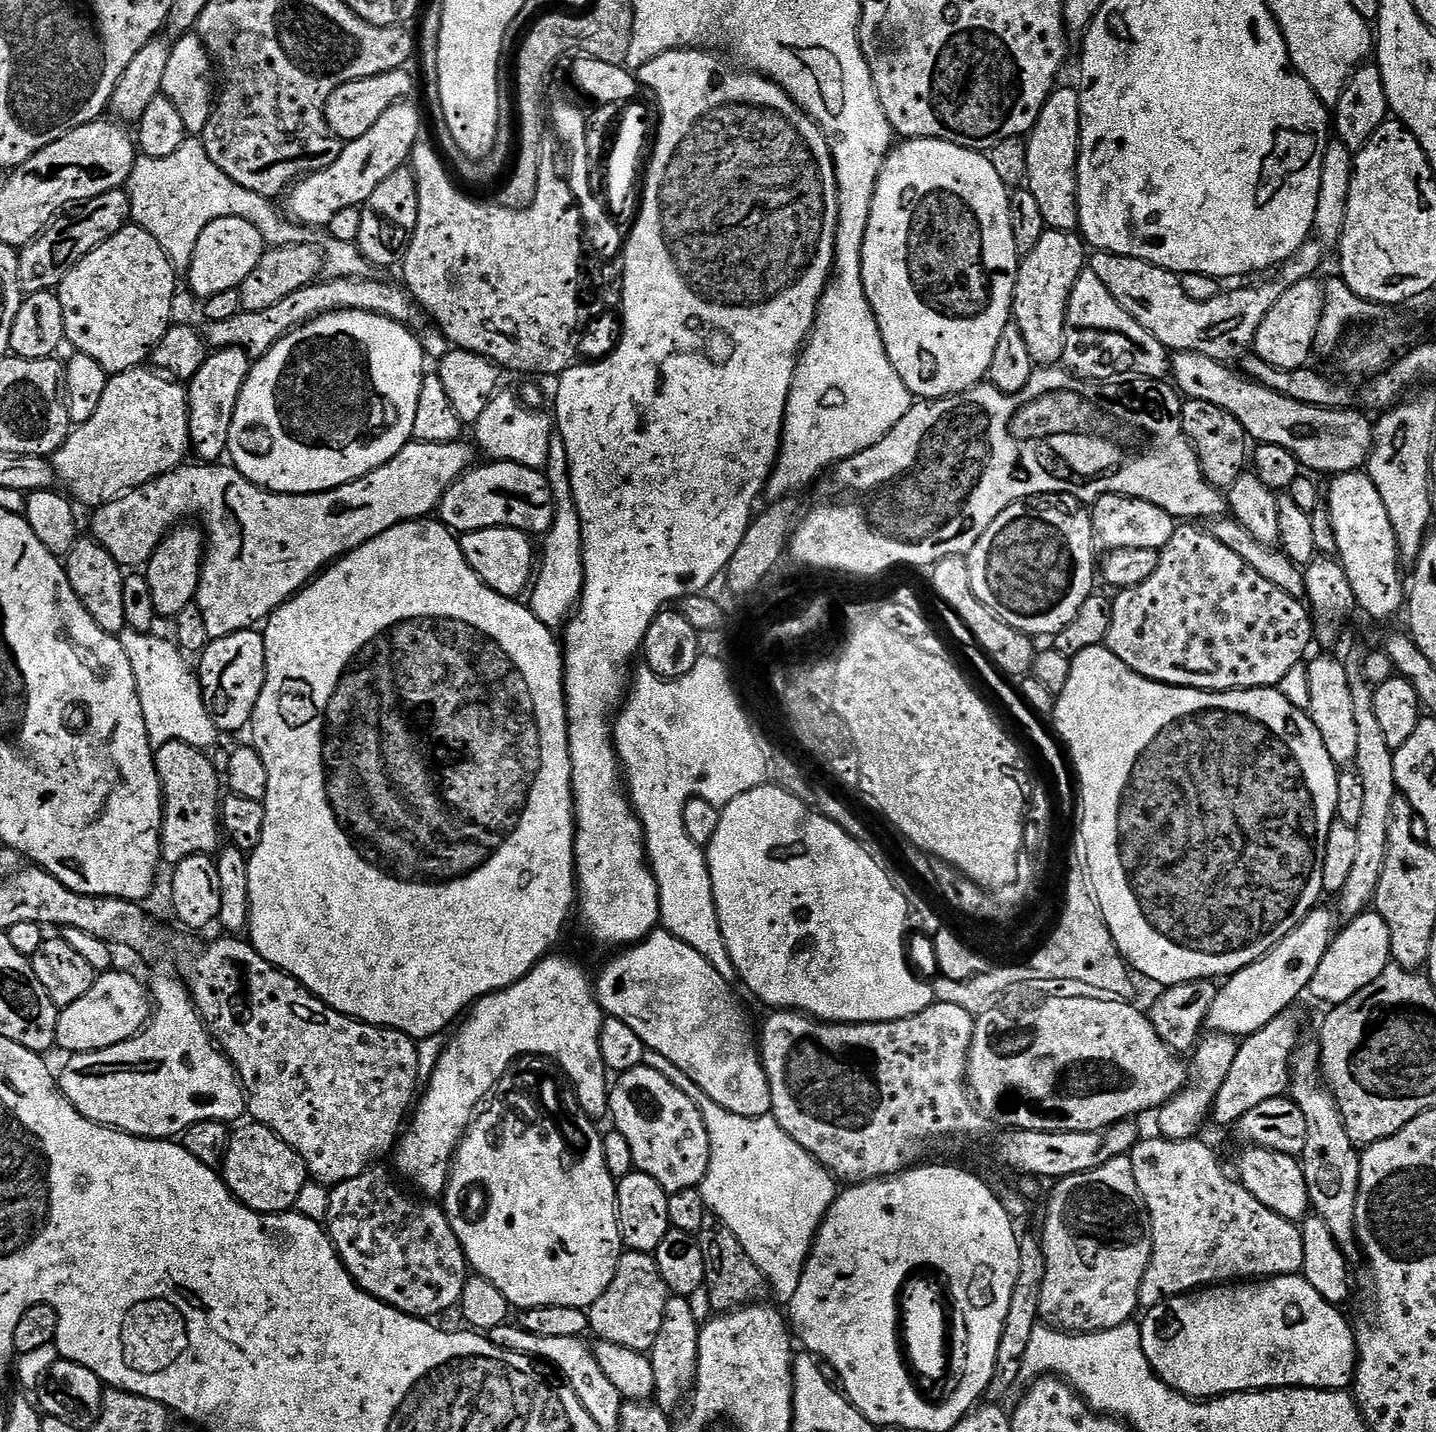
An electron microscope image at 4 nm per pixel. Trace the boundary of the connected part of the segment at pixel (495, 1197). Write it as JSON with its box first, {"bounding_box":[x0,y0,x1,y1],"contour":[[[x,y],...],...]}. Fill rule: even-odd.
{"bounding_box":[442,1084,622,1310],"contour":[[[540,1084],[540,1096],[536,1096],[536,1092],[532,1092],[532,1100],[528,1100],[528,1108],[524,1108],[524,1104],[520,1104],[520,1100],[516,1100],[516,1104],[508,1104],[508,1108],[504,1108],[504,1104],[500,1104],[500,1108],[495,1108],[489,1103],[473,1119],[467,1136],[460,1141],[460,1146],[456,1149],[456,1155],[452,1158],[452,1167],[448,1174],[448,1186],[442,1197],[443,1210],[462,1246],[464,1256],[468,1259],[471,1271],[477,1276],[484,1276],[490,1282],[494,1282],[494,1286],[498,1286],[498,1290],[502,1290],[502,1294],[506,1294],[509,1305],[513,1309],[574,1306],[587,1310],[595,1300],[602,1298],[606,1286],[610,1286],[610,1282],[614,1282],[614,1270],[622,1255],[620,1223],[616,1213],[617,1181],[612,1179],[610,1170],[606,1170],[604,1137],[601,1129],[596,1128],[599,1127],[582,1111],[575,1095],[564,1096],[564,1092],[560,1092],[560,1088],[556,1088],[556,1084]],[[468,1200],[476,1200],[476,1204],[480,1204],[480,1200],[484,1200],[484,1212],[472,1212],[472,1216],[468,1216]]]}

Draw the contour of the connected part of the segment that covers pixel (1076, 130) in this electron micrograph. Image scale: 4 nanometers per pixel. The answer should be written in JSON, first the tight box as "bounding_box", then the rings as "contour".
{"bounding_box":[1026,86,1080,232],"contour":[[[1057,86],[1048,95],[1036,124],[1026,137],[1026,189],[1034,194],[1045,225],[1051,230],[1076,232],[1080,226],[1078,210],[1078,178],[1076,167],[1080,157],[1080,89]]]}

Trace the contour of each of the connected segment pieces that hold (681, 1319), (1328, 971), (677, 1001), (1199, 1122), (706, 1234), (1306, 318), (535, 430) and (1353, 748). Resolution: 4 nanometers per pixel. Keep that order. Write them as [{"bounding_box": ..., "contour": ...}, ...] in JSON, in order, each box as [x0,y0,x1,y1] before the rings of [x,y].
[{"bounding_box":[650,1295,702,1414],"contour":[[[669,1295],[666,1311],[662,1314],[662,1328],[658,1330],[658,1338],[654,1341],[650,1353],[654,1370],[654,1386],[656,1387],[654,1400],[669,1414],[675,1413],[674,1410],[676,1403],[680,1400],[680,1395],[683,1392],[685,1395],[693,1383],[701,1327],[702,1324],[694,1318],[688,1297]]]},{"bounding_box":[1309,910,1391,1006],"contour":[[[1366,910],[1353,917],[1341,933],[1333,937],[1326,956],[1318,964],[1309,984],[1309,995],[1335,1006],[1348,1001],[1362,987],[1374,982],[1388,963],[1391,963],[1390,930],[1382,916],[1374,910]]]},{"bounding_box":[594,930,772,1118],"contour":[[[663,930],[650,933],[639,944],[625,947],[621,952],[624,953],[621,956],[614,957],[605,966],[604,973],[600,977],[595,977],[594,991],[596,1000],[600,1004],[600,1009],[608,1016],[613,1016],[622,1022],[626,1022],[626,1026],[630,1026],[630,1030],[634,1030],[634,1034],[638,1034],[638,1038],[642,1038],[647,1051],[658,1053],[662,1058],[666,1058],[666,1062],[674,1062],[674,1066],[678,1066],[678,1070],[682,1070],[682,1074],[689,1076],[700,1087],[702,1094],[706,1094],[706,1098],[710,1098],[718,1106],[722,1106],[722,1110],[730,1110],[730,1114],[738,1114],[746,1118],[769,1115],[772,1111],[772,1099],[770,1098],[770,1086],[766,1078],[764,1063],[760,1061],[758,1040],[754,1035],[754,1028],[752,1032],[751,1026],[748,1025],[748,1016],[744,1013],[744,1008],[740,1005],[739,998],[732,993],[733,985],[729,980],[722,978],[722,974],[718,974],[718,970],[714,970],[714,966],[710,966],[710,962],[706,962],[706,958],[702,958],[702,954],[698,954],[698,950],[694,950],[694,946],[682,942],[677,936],[672,936],[669,932]]]},{"bounding_box":[1155,1032,1240,1140],"contour":[[[1208,1032],[1197,1043],[1190,1056],[1190,1083],[1174,1098],[1170,1098],[1155,1113],[1156,1128],[1166,1140],[1195,1140],[1200,1131],[1210,1120],[1212,1103],[1216,1101],[1222,1082],[1226,1082],[1226,1074],[1230,1074],[1230,1066],[1234,1066],[1234,1058],[1238,1058],[1240,1045],[1237,1037],[1227,1036],[1221,1032]]]},{"bounding_box":[698,1218,769,1313],"contour":[[[715,1218],[704,1220],[698,1239],[702,1246],[702,1258],[706,1258],[704,1282],[709,1290],[713,1313],[735,1312],[738,1308],[759,1304],[765,1299],[764,1295],[769,1295],[767,1278],[748,1257],[746,1250],[742,1250],[742,1242],[738,1242],[736,1235],[725,1224]]]},{"bounding_box":[1254,278,1324,370],"contour":[[[1309,278],[1290,286],[1278,302],[1274,302],[1274,310],[1262,318],[1262,326],[1258,326],[1256,343],[1254,345],[1255,355],[1262,358],[1262,362],[1270,362],[1278,370],[1298,370],[1309,363],[1308,359],[1314,356],[1314,338],[1318,332],[1318,322],[1322,318],[1322,306],[1324,305],[1324,284],[1316,278]]]},{"bounding_box":[474,391,554,469],"contour":[[[497,391],[492,397],[490,406],[482,410],[482,418],[478,418],[474,425],[477,449],[485,452],[489,461],[505,460],[514,462],[518,466],[527,468],[547,469],[548,444],[554,438],[554,420],[547,411],[533,410],[521,402],[515,391]]]},{"bounding_box":[1306,654,1358,766],"contour":[[[1320,654],[1317,660],[1309,659],[1306,667],[1310,678],[1310,706],[1306,710],[1312,717],[1330,758],[1338,766],[1352,766],[1358,754],[1358,725],[1354,719],[1354,698],[1350,695],[1350,678],[1345,661],[1335,660],[1332,654]]]}]

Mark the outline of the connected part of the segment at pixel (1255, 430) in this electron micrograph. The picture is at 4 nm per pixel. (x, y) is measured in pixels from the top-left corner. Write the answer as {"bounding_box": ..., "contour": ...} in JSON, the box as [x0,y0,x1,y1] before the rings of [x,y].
{"bounding_box":[1170,352,1374,473],"contour":[[[1177,352],[1170,360],[1171,379],[1187,399],[1214,402],[1214,406],[1222,406],[1234,414],[1238,422],[1242,422],[1249,437],[1257,445],[1273,444],[1290,450],[1290,454],[1294,454],[1296,461],[1309,473],[1358,472],[1367,465],[1368,456],[1372,453],[1374,424],[1363,416],[1363,411],[1306,406],[1228,368],[1231,367],[1227,363],[1193,352]]]}

